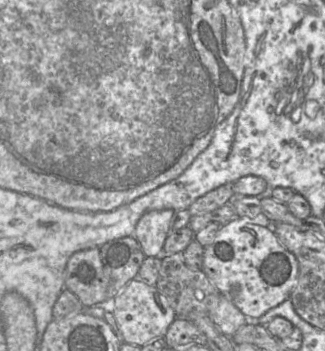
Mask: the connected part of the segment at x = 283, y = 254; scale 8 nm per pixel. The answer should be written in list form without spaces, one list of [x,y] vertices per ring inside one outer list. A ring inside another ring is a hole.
[[[235,218],[220,227],[213,242],[204,247],[202,271],[247,319],[258,319],[290,297],[297,283],[299,265],[294,254],[280,243],[273,228],[250,221],[251,218]]]

